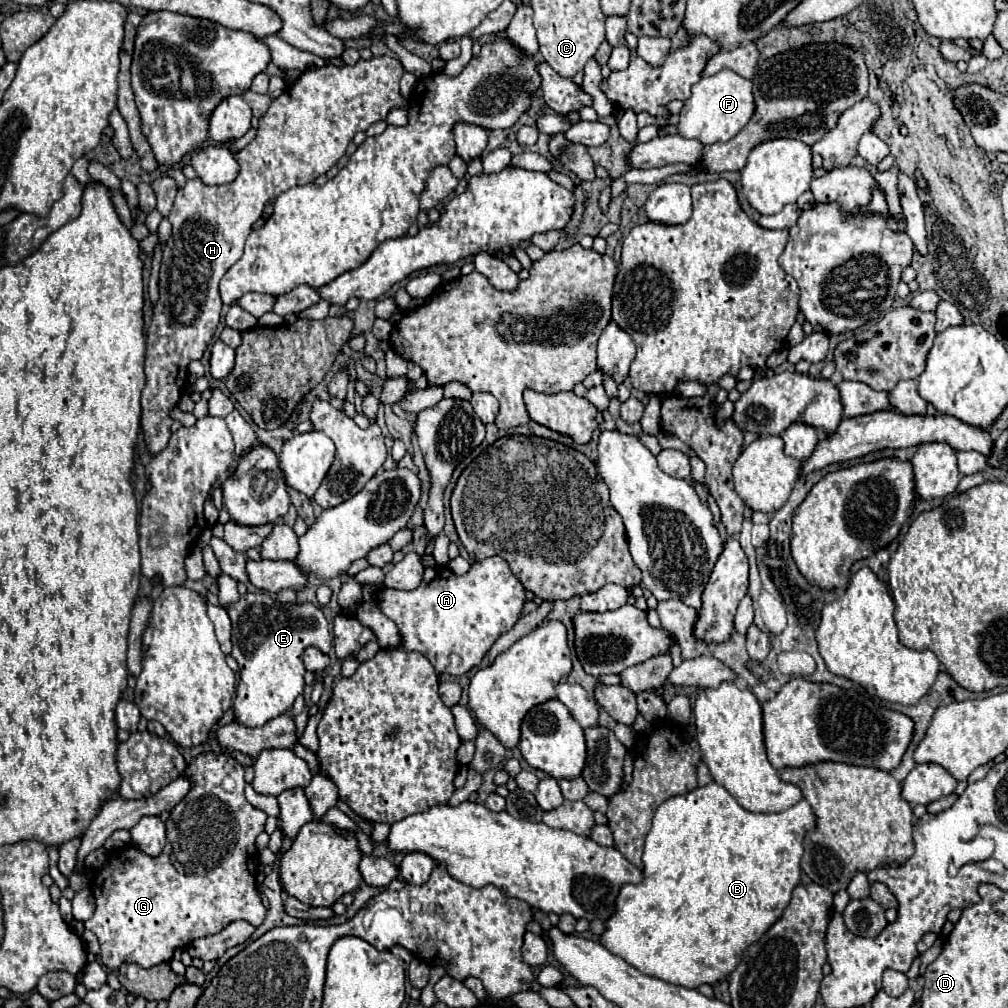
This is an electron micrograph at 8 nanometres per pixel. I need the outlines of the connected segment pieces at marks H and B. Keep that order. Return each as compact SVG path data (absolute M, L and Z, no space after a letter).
M379 56L371 60L359 60L355 66L325 66L319 70L307 70L299 80L287 88L273 104L267 114L259 120L259 130L255 140L235 154L239 162L239 176L231 184L205 186L201 180L187 180L185 188L179 188L169 222L173 224L173 234L165 242L163 262L159 274L159 300L153 308L153 320L147 328L147 360L145 376L147 384L141 396L141 430L147 450L155 456L159 454L171 436L171 410L177 408L181 392L187 382L187 366L193 360L201 360L203 352L209 348L213 332L221 318L221 296L219 280L223 274L243 256L245 240L251 234L251 226L261 218L265 204L293 186L311 184L317 176L325 174L337 160L345 154L349 142L359 130L367 130L371 124L385 120L395 108L407 110L409 102L399 92L399 80L403 76L403 66L391 56Z
M711 782L707 786L691 790L687 794L673 796L673 798L665 800L655 810L653 826L645 838L645 850L643 850L645 882L643 884L625 884L621 888L619 900L617 900L617 912L615 912L615 916L611 916L611 920L607 920L605 932L601 936L603 946L609 948L613 954L621 956L627 964L635 966L639 972L643 972L647 976L661 978L669 984L677 984L677 986L685 986L685 988L697 988L699 984L719 982L721 978L729 976L735 970L735 964L739 964L743 950L749 944L753 944L755 940L759 940L759 936L763 936L763 932L771 924L775 924L775 920L787 908L787 904L791 900L791 892L799 884L799 876L801 876L799 862L803 856L803 838L807 832L815 832L815 828L817 828L817 818L815 818L815 812L807 800L801 800L801 802L793 804L791 808L777 812L777 814L757 814L757 812L749 812L743 806L739 806L739 802L717 782Z

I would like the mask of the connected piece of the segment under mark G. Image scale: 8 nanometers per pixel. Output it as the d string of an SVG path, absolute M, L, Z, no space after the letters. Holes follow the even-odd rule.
M213 752L199 754L185 770L185 776L193 780L191 792L171 810L169 816L169 842L159 856L147 856L139 848L123 848L113 852L105 864L109 878L93 880L91 892L95 896L95 914L85 922L101 944L101 964L115 972L123 962L135 962L141 968L153 968L169 962L177 948L189 946L193 940L217 934L235 920L247 920L259 926L267 910L255 888L257 872L257 846L255 838L263 832L267 814L251 806L245 796L243 766L233 758L215 756ZM231 776L235 780L235 790L227 792L221 788L223 778Z

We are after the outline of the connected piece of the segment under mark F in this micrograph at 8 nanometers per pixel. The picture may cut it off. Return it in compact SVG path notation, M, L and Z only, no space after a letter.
M721 70L715 76L703 76L693 88L691 98L685 100L679 116L679 134L685 138L697 138L703 144L727 142L735 138L755 114L753 84L733 70Z

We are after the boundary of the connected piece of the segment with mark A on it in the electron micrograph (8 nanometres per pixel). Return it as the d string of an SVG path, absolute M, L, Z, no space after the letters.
M491 556L475 562L471 570L463 576L453 574L447 566L425 568L423 582L417 590L401 592L385 588L377 596L377 604L383 610L383 614L387 614L391 620L397 622L403 650L423 652L429 658L429 662L435 666L437 674L447 672L453 676L461 676L467 674L471 668L479 666L483 656L493 646L493 642L519 620L519 614L525 604L525 588L511 572L507 560L503 560L501 556Z

